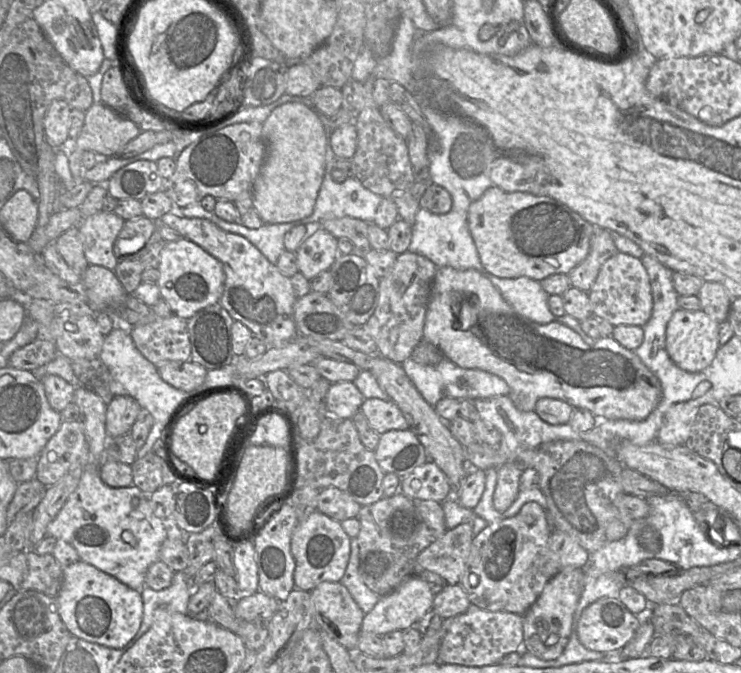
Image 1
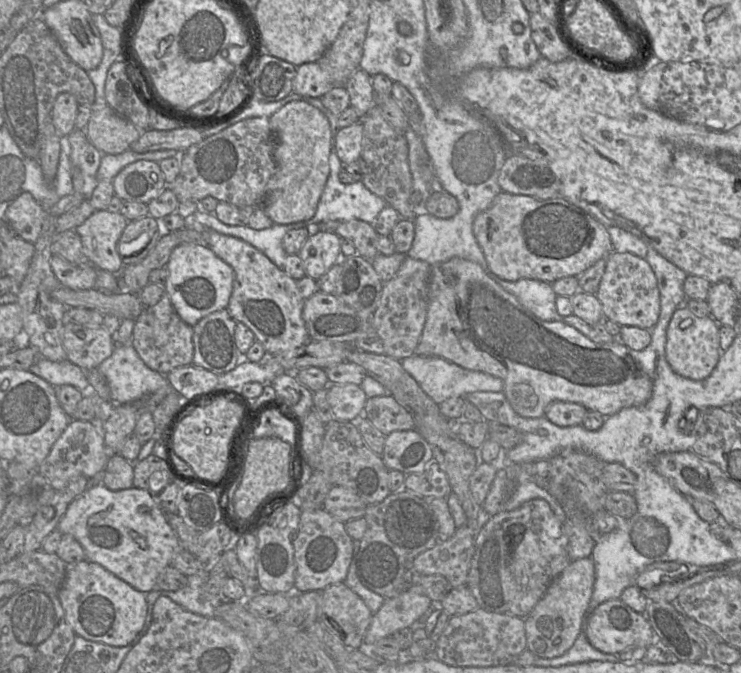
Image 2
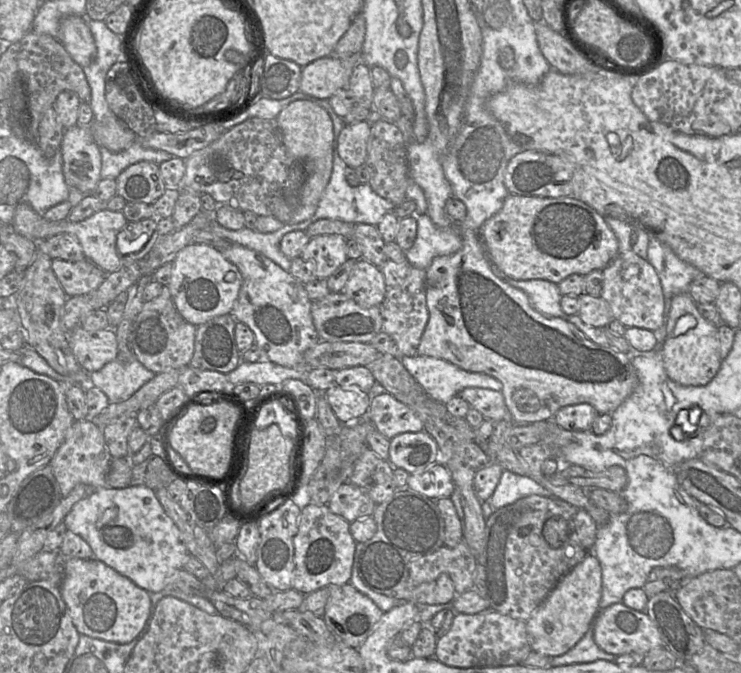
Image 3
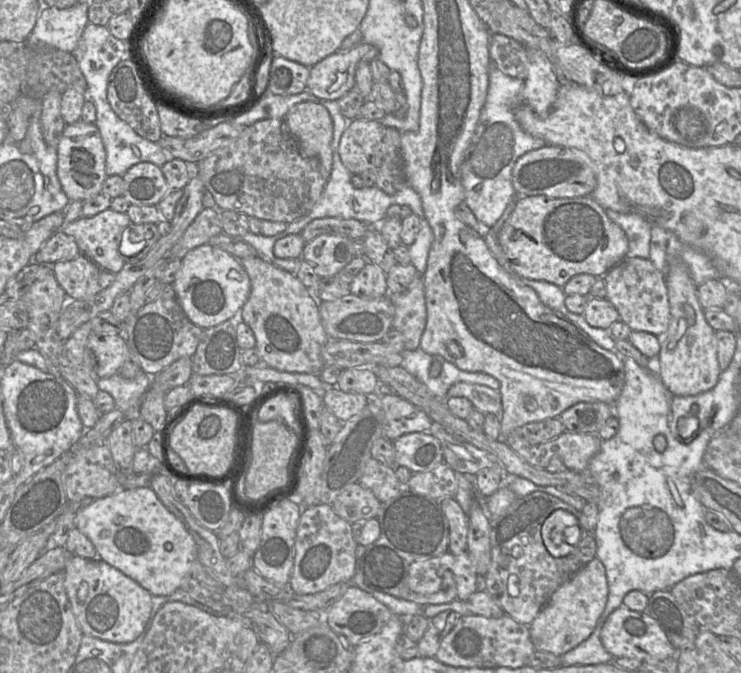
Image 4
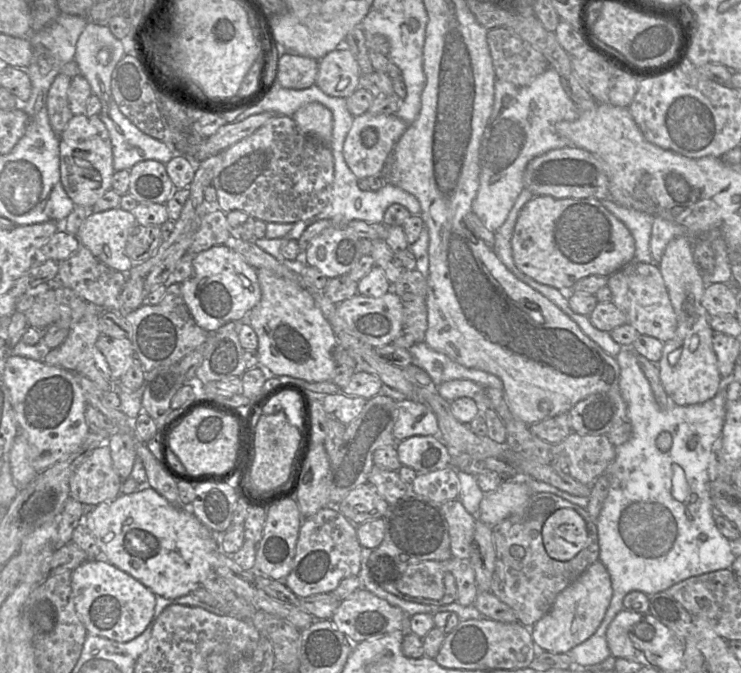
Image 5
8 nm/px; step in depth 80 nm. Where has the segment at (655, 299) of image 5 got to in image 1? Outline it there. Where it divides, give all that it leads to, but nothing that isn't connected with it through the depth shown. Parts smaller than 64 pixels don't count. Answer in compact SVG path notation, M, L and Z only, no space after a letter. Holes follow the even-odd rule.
M617 252L602 265L588 296L592 314L607 320L613 326L637 325L643 327L653 310L650 278L641 258Z

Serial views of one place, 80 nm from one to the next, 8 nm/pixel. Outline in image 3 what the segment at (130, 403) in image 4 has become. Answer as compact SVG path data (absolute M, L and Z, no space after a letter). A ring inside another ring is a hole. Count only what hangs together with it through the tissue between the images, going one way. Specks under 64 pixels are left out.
M136 358L128 363L115 359L100 370L90 372L90 381L108 397L110 403L120 403L128 400L154 376L155 373Z

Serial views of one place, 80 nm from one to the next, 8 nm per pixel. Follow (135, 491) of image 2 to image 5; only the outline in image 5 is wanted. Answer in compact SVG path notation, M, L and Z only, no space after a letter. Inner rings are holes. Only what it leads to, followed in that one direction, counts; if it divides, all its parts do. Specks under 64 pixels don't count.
M150 486L131 494L119 494L111 501L105 501L86 515L81 523L85 523L94 536L101 556L128 573L155 595L167 599L175 599L190 594L201 586L211 567L211 554L219 548L219 536L204 525L191 512L189 507L177 508Z

